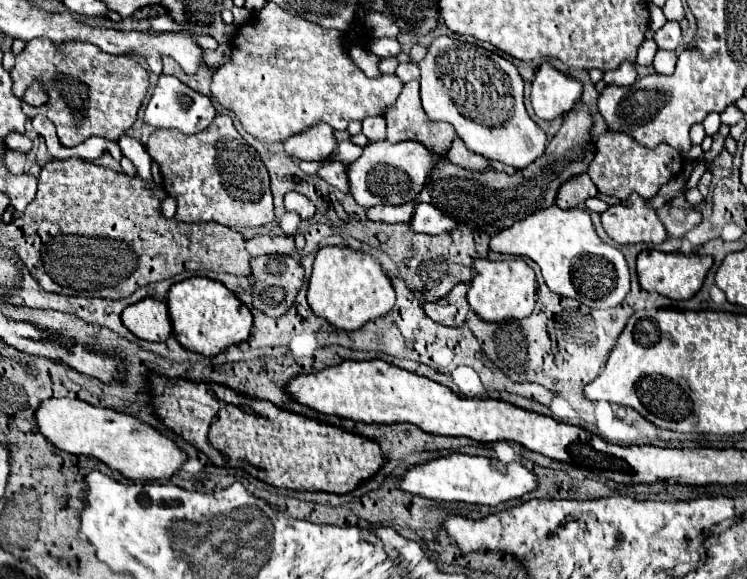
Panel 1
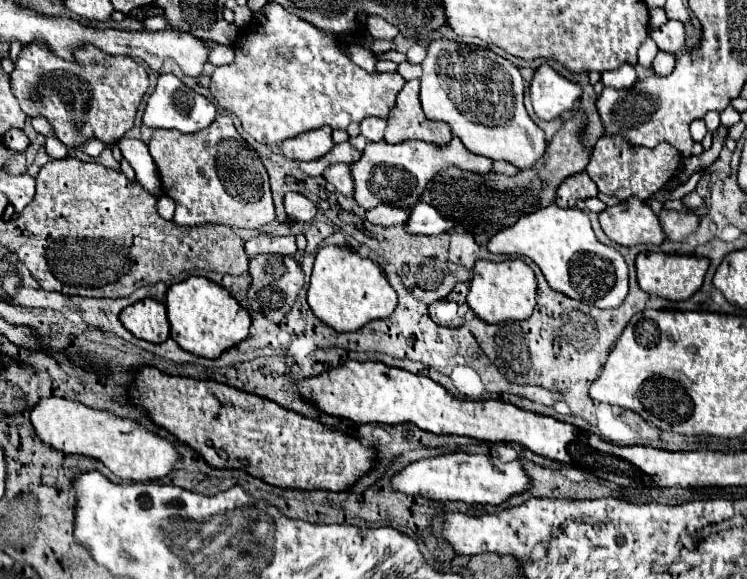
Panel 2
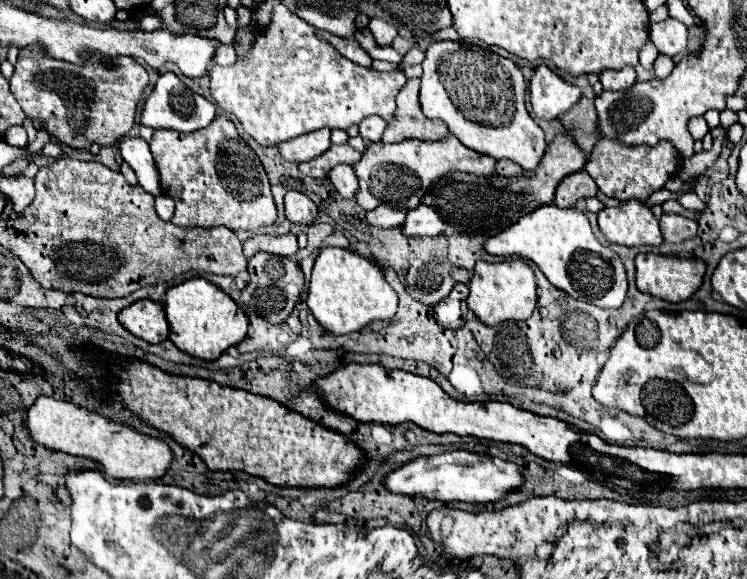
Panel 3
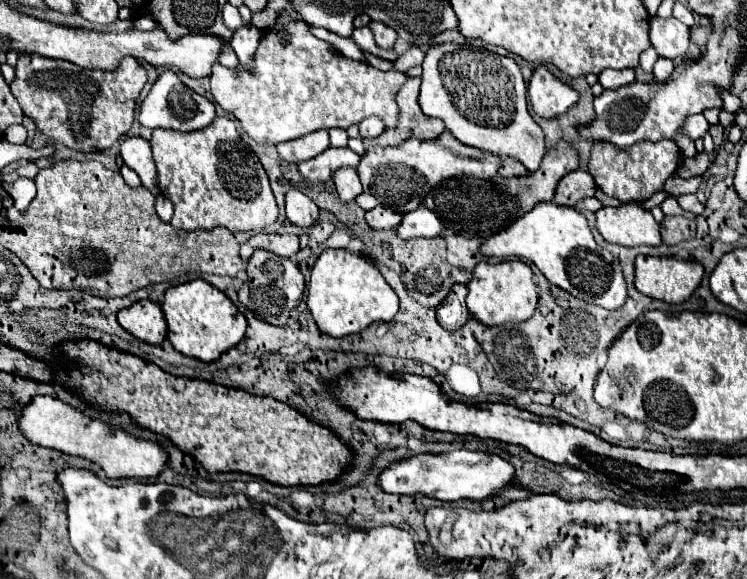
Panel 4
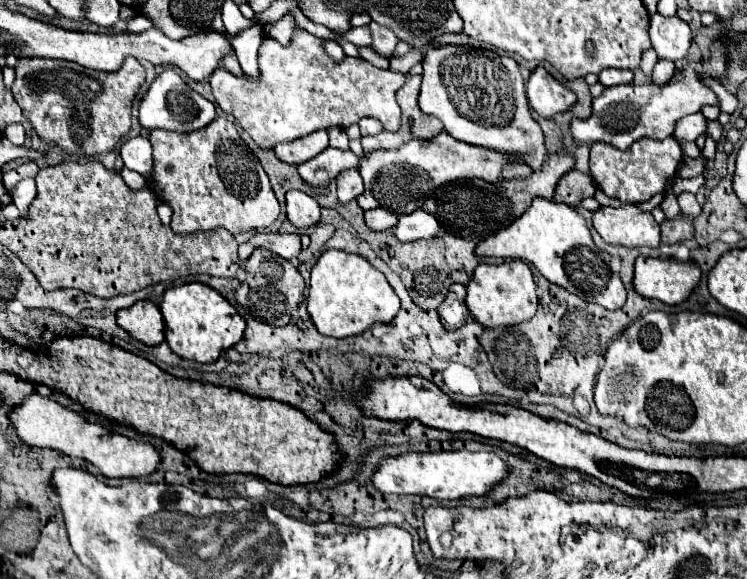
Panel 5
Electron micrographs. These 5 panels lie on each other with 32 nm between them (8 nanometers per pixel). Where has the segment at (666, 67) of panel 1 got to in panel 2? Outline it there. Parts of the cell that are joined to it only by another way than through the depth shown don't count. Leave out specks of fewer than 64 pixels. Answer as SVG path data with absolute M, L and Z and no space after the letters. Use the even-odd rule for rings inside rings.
M658 52L656 58L654 58L652 68L654 68L656 74L660 74L660 76L668 76L668 74L672 74L674 64L676 64L676 56L672 56L670 52Z

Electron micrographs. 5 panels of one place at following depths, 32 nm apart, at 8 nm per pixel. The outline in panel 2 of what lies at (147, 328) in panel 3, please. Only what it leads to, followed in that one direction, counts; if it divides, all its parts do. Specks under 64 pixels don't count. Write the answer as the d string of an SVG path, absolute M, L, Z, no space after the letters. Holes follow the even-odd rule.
M144 298L136 304L130 304L122 310L120 320L126 330L130 330L136 338L142 338L146 342L158 344L166 342L170 336L166 308L154 298Z

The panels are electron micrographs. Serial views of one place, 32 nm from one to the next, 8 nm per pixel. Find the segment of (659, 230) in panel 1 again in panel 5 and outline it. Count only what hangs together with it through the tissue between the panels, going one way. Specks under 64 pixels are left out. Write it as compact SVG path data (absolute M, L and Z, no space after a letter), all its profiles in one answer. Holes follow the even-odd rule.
M624 204L620 208L600 208L594 214L594 228L608 244L626 248L660 244L660 226L650 212L642 212L636 204Z

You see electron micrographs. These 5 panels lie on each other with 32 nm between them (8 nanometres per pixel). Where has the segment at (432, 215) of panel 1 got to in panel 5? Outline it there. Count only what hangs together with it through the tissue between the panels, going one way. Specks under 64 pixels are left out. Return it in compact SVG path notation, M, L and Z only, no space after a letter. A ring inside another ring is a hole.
M418 208L412 214L400 216L400 220L394 228L394 234L402 242L412 242L412 240L420 240L420 238L432 238L438 234L438 230L440 230L438 220L430 212L424 212L422 208Z

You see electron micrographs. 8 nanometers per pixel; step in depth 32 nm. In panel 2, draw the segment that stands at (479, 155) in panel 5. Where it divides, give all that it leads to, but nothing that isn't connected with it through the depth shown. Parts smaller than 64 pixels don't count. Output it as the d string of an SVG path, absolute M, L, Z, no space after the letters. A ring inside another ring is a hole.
M452 138L448 146L432 146L422 140L406 140L400 144L370 142L364 148L360 160L350 166L354 178L354 200L366 210L378 204L390 204L398 208L414 206L420 194L426 190L426 184L448 166L458 166L474 174L486 174L492 170L492 160L488 160L486 156L472 154L460 142L460 138Z

